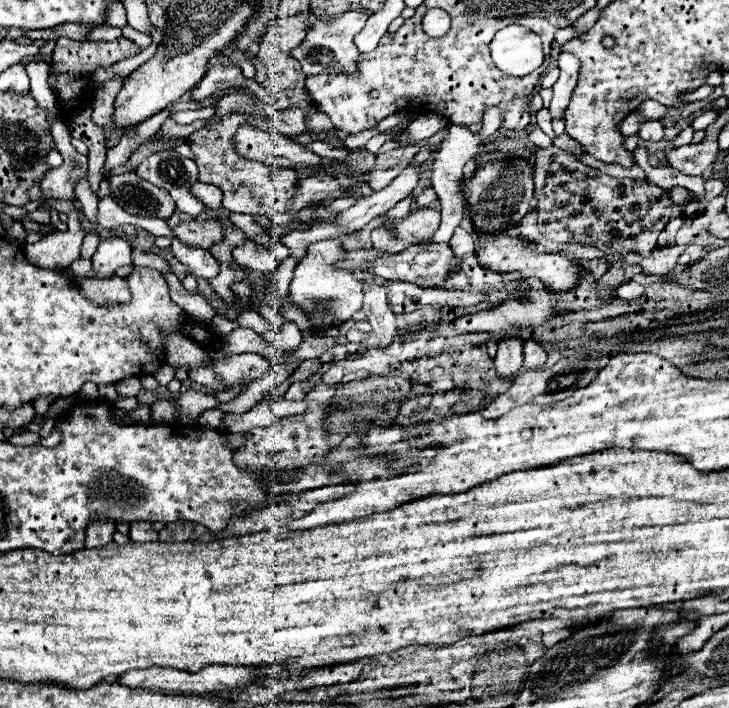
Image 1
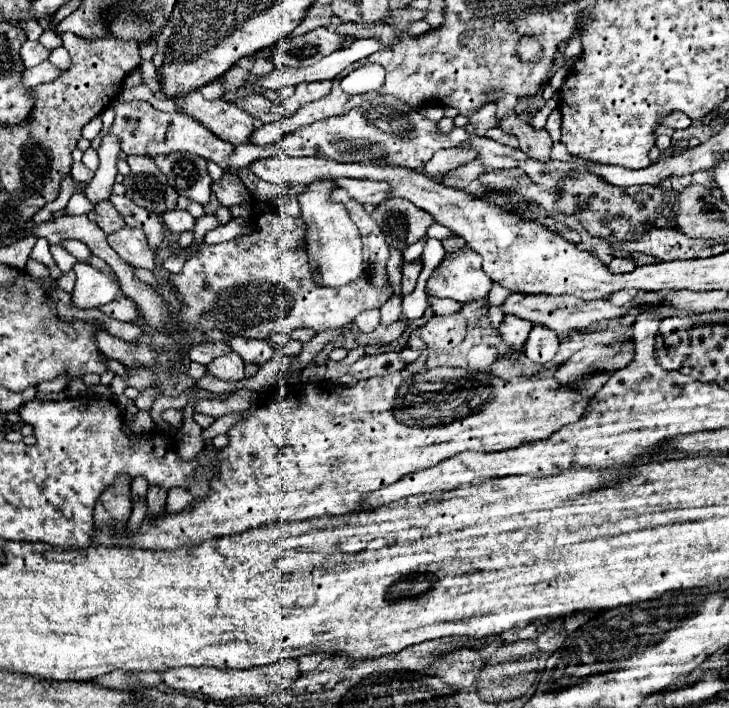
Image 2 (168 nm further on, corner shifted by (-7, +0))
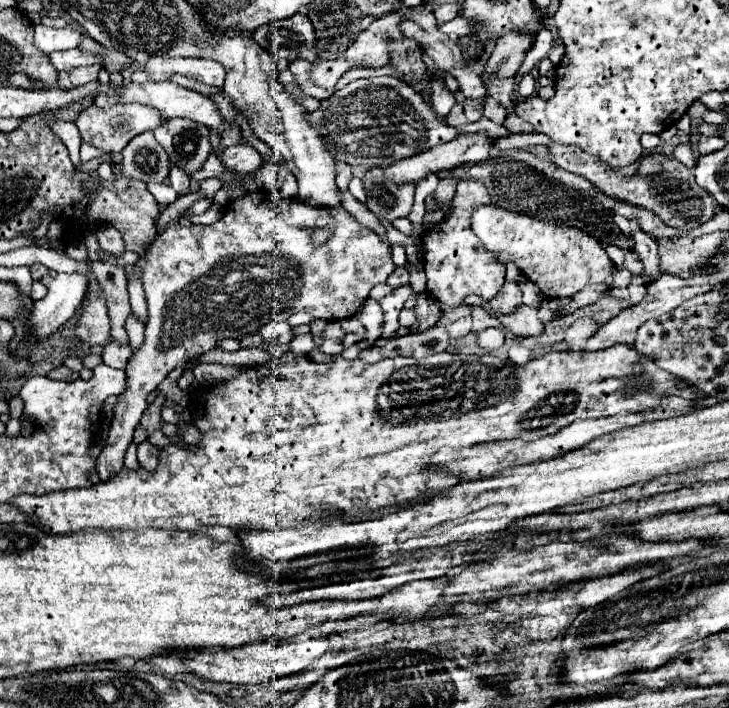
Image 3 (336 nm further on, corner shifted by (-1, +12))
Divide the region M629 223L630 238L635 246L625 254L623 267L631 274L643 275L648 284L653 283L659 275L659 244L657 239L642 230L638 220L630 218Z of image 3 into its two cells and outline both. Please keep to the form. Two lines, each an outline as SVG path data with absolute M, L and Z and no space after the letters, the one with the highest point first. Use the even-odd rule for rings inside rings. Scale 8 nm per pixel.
M630 218L629 223L630 238L635 243L634 250L639 254L639 259L642 260L643 268L645 269L643 277L647 280L648 284L653 283L659 275L659 244L657 239L642 230L638 220Z
M634 249L627 251L627 254L625 254L623 267L627 268L629 272L634 275L643 275L643 273L645 273L642 260L639 259L639 254L637 254Z

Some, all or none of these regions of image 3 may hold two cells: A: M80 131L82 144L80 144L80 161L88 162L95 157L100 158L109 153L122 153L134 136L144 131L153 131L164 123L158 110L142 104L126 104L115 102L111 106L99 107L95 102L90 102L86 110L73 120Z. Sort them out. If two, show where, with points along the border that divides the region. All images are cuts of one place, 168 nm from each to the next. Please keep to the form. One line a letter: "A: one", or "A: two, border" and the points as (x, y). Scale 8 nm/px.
A: two, border (81, 140), (94, 147), (106, 152)

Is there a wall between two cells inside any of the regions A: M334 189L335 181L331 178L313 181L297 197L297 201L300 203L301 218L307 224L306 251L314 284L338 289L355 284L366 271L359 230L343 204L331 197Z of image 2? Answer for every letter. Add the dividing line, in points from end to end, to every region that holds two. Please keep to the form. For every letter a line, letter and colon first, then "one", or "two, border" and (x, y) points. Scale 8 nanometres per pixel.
A: one

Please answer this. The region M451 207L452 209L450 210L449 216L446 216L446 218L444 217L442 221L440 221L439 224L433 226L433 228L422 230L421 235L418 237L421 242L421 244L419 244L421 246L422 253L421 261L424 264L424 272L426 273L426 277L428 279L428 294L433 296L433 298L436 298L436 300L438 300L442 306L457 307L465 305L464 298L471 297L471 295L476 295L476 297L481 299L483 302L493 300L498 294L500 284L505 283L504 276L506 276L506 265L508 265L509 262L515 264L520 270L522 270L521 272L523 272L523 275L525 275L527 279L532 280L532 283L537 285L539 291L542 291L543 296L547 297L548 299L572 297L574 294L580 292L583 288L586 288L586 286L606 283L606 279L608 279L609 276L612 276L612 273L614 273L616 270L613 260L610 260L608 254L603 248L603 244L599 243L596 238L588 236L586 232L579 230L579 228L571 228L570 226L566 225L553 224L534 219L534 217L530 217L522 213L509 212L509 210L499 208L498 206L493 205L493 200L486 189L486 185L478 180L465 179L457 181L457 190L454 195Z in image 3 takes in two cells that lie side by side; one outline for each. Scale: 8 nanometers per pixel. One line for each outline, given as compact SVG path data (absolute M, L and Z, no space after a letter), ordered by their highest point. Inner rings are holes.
M459 180L457 181L457 190L452 201L452 209L449 216L446 216L433 226L433 228L422 230L419 239L421 244L422 263L424 272L428 279L427 291L430 296L436 298L442 306L457 307L465 305L464 298L476 295L481 301L488 302L493 300L500 289L500 284L505 283L506 265L499 263L495 253L487 251L486 246L482 243L471 227L471 216L475 208L482 205L493 205L486 185L478 180Z
M482 205L475 208L471 216L471 227L478 239L484 243L487 251L495 253L499 263L515 264L548 299L572 297L586 286L606 283L606 279L616 270L603 244L579 228L541 221L522 213L509 212L495 205Z

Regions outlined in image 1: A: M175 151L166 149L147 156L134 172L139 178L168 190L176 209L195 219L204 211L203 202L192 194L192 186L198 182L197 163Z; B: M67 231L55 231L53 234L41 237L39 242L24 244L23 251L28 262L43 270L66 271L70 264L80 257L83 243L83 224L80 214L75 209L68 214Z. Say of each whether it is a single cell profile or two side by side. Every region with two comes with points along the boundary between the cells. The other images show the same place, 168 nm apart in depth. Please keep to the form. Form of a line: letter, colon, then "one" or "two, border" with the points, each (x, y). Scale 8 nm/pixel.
A: one
B: one

